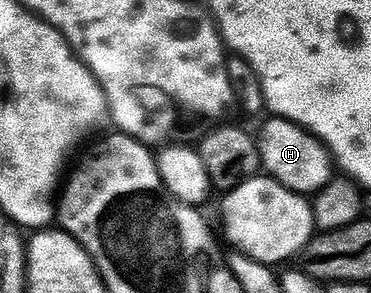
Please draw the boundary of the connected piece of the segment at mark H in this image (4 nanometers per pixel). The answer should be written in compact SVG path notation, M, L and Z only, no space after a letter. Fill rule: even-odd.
M268 118L258 135L258 145L263 171L294 192L315 194L334 179L332 153L311 132L294 122Z

